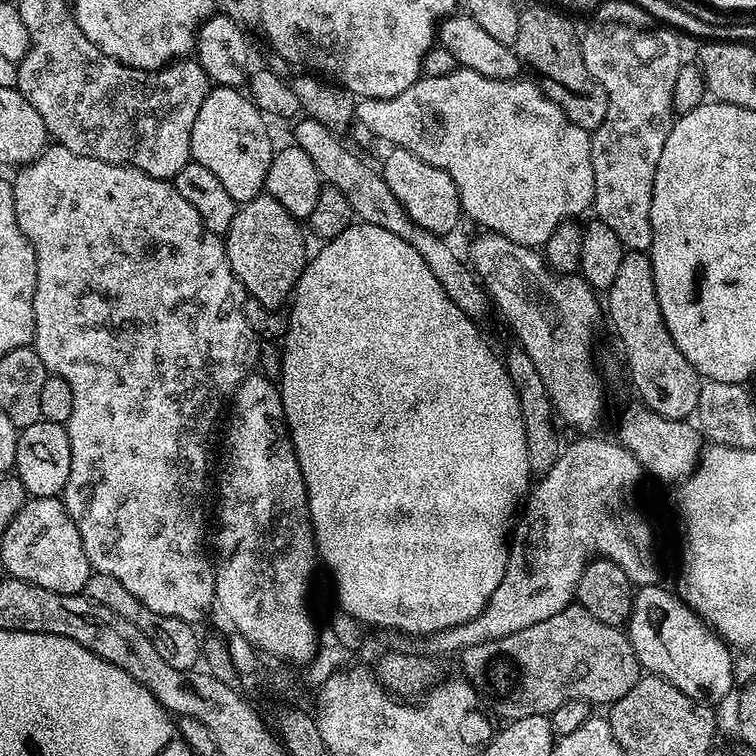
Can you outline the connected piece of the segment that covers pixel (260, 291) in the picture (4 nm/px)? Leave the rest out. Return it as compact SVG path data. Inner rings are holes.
M267 194L256 196L237 207L234 222L230 222L230 230L223 237L224 249L234 274L239 278L241 286L251 299L262 302L262 306L267 308L279 309L280 303L284 299L285 303L293 295L296 283L300 281L300 276L304 272L304 265L310 259L310 248L308 252L303 231L305 232L305 229L301 221L294 219L286 210L286 206L282 206L282 202L278 202Z

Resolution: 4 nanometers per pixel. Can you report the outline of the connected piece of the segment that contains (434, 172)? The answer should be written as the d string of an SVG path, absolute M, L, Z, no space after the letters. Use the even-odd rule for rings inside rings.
M396 146L389 152L392 153L385 158L382 165L384 181L386 186L390 186L390 190L394 190L394 198L402 202L406 214L410 214L410 218L414 218L418 226L431 232L449 234L448 232L454 231L456 223L462 220L462 209L458 190L450 174L446 174L446 170L438 170L438 166L430 166L430 162L422 162L418 154L405 148Z

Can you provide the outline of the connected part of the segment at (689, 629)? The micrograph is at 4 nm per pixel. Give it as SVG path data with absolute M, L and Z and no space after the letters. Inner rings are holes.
M659 583L645 584L632 598L632 614L628 617L626 631L628 640L634 646L634 654L640 660L641 669L678 686L678 690L682 690L682 694L690 698L701 700L704 704L719 705L719 700L726 699L731 694L732 688L734 692L733 649L712 631L710 625L705 624L703 618L683 598L660 587Z

